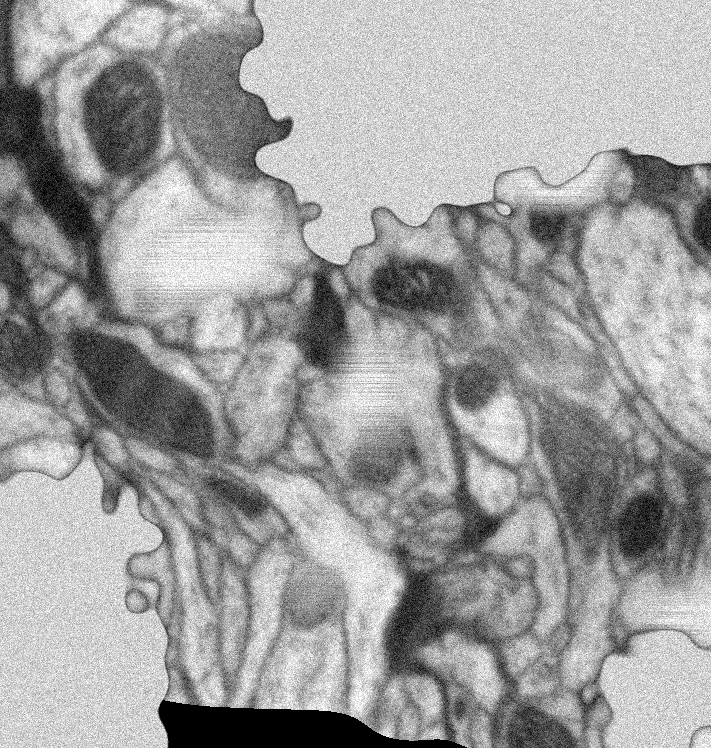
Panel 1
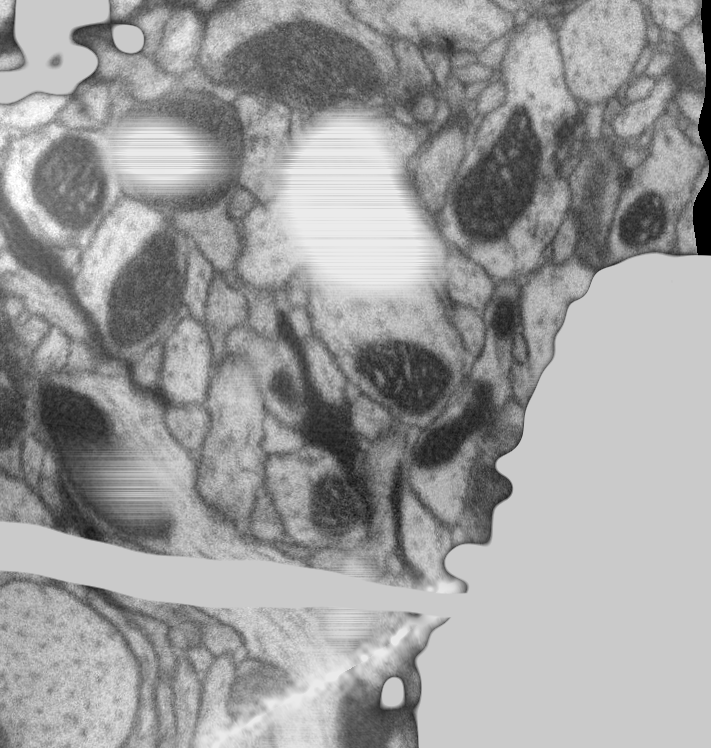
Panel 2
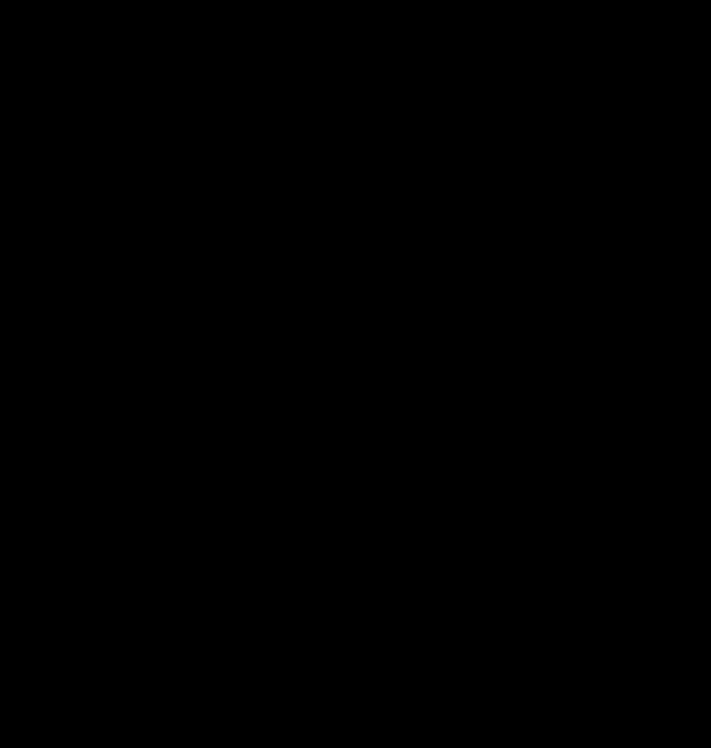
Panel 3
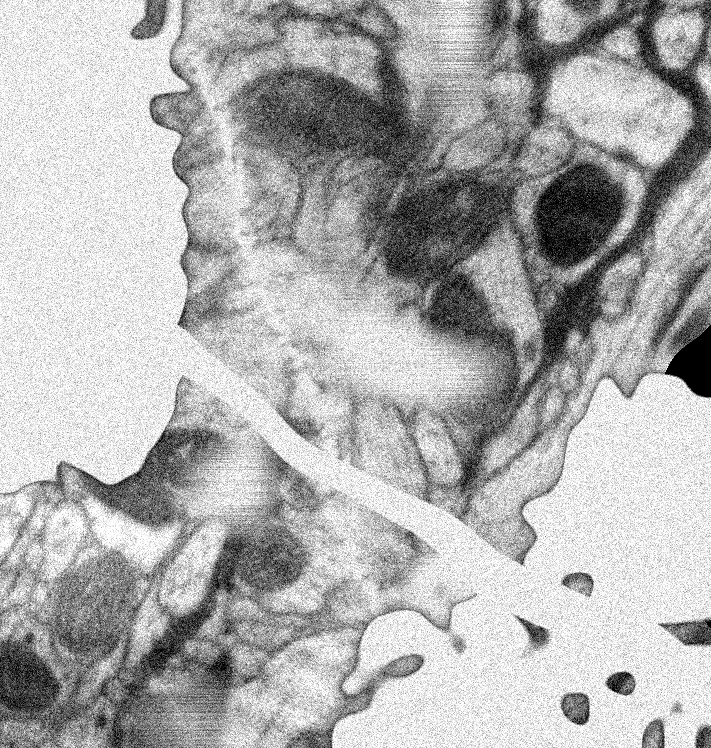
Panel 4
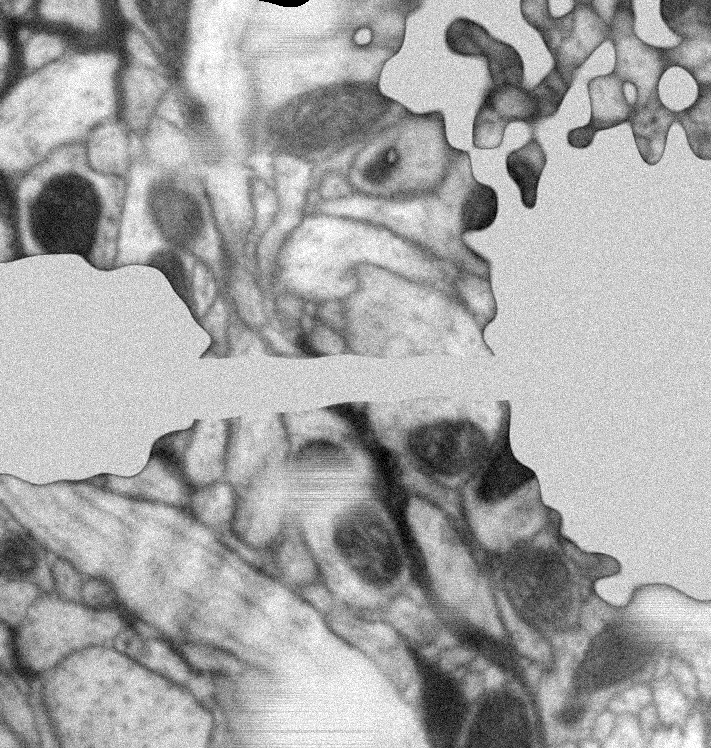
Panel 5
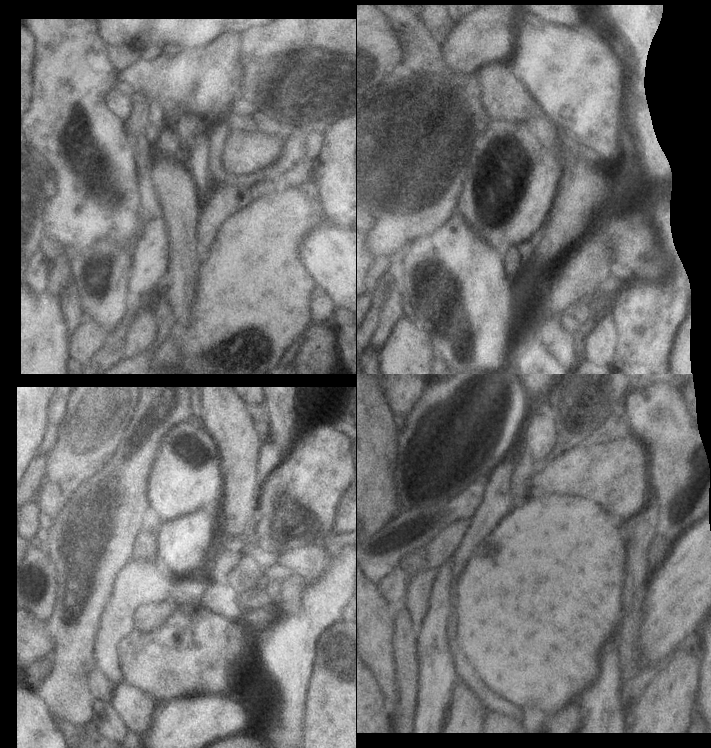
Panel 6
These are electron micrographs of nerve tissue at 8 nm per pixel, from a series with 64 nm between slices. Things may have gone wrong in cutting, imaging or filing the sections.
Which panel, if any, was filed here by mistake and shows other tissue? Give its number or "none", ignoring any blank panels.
none

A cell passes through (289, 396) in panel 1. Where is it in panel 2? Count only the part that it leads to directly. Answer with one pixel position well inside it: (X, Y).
(234, 463)

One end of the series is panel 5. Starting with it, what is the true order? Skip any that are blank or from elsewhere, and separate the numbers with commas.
5, 4, 2, 1, 6

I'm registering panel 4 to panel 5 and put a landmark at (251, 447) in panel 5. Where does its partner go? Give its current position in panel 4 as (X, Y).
(389, 445)

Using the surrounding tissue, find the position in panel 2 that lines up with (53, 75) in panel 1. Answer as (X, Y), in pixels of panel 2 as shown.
(7, 159)

